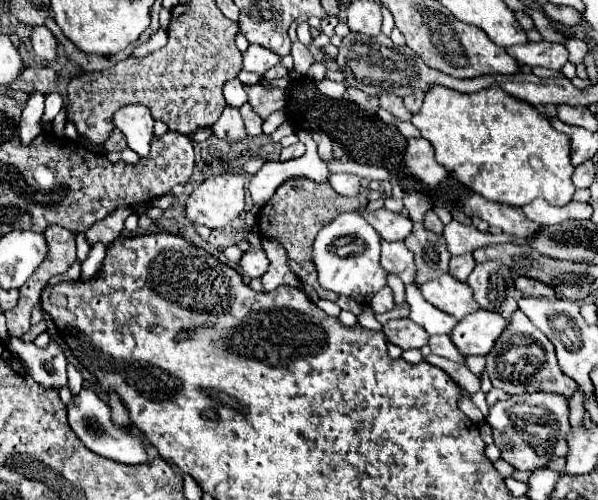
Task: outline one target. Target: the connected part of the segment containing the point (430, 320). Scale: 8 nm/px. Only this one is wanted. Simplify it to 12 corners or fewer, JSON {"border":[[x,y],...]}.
{"border":[[405,284],[409,318],[429,334],[451,334],[457,320]]}

